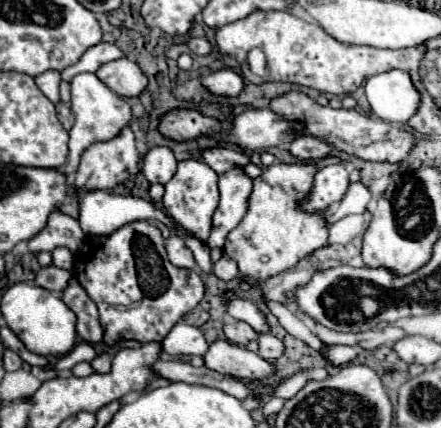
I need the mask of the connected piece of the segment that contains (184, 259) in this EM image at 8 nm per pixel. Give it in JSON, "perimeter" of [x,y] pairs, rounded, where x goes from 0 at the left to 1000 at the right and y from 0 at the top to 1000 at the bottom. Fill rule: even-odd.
{"perimeter":[[[388,551],[379,565],[379,593],[383,593],[383,612],[406,621],[406,626],[438,626],[442,621],[442,603],[433,593],[433,584],[415,570],[415,561],[406,551]]]}

